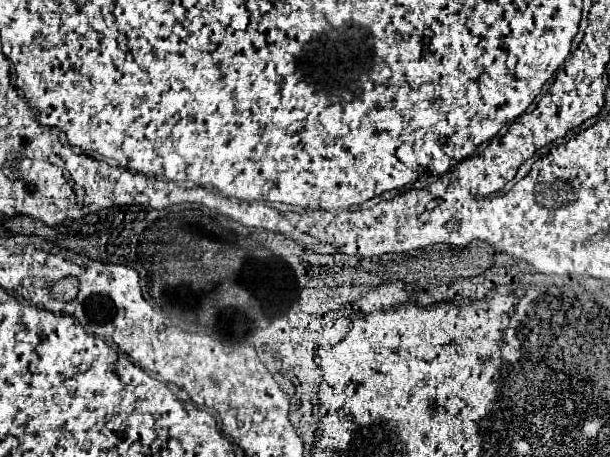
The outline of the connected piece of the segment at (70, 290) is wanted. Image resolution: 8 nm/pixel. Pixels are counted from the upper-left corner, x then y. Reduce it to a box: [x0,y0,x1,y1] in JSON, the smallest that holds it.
[50,277,80,303]

